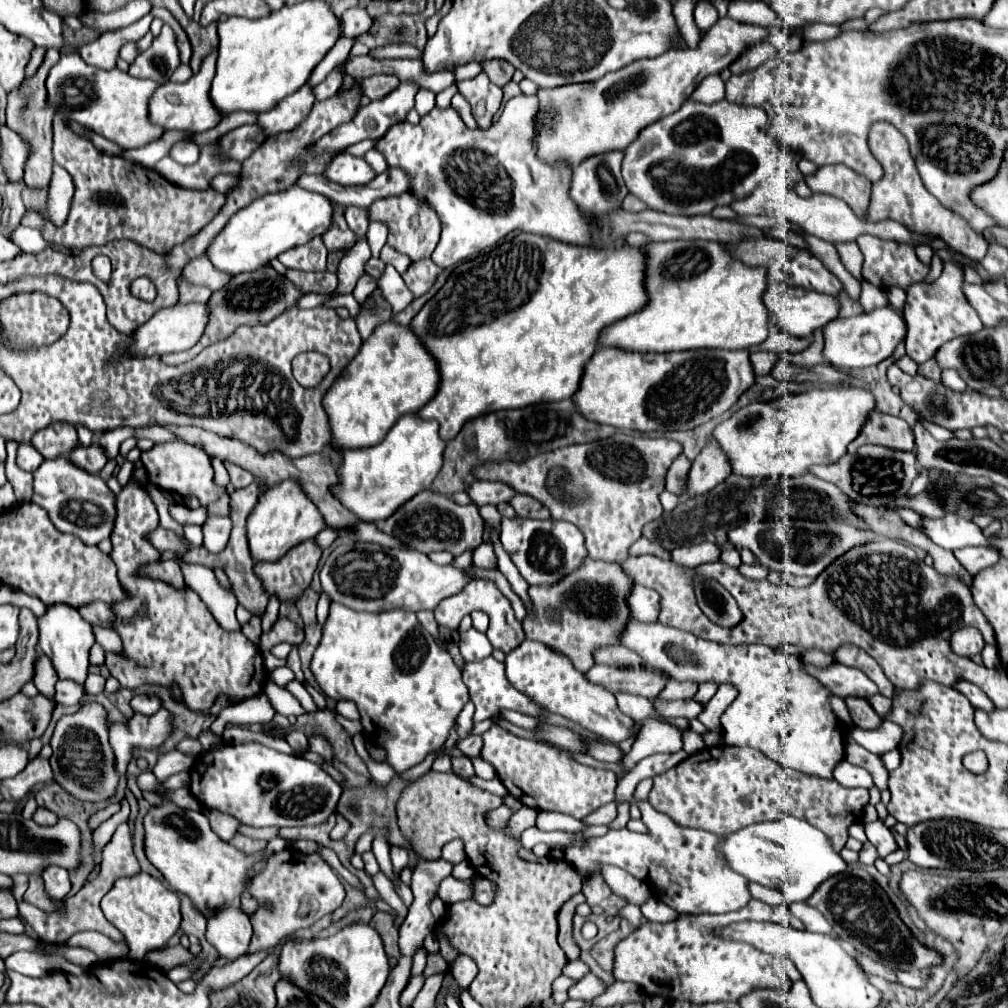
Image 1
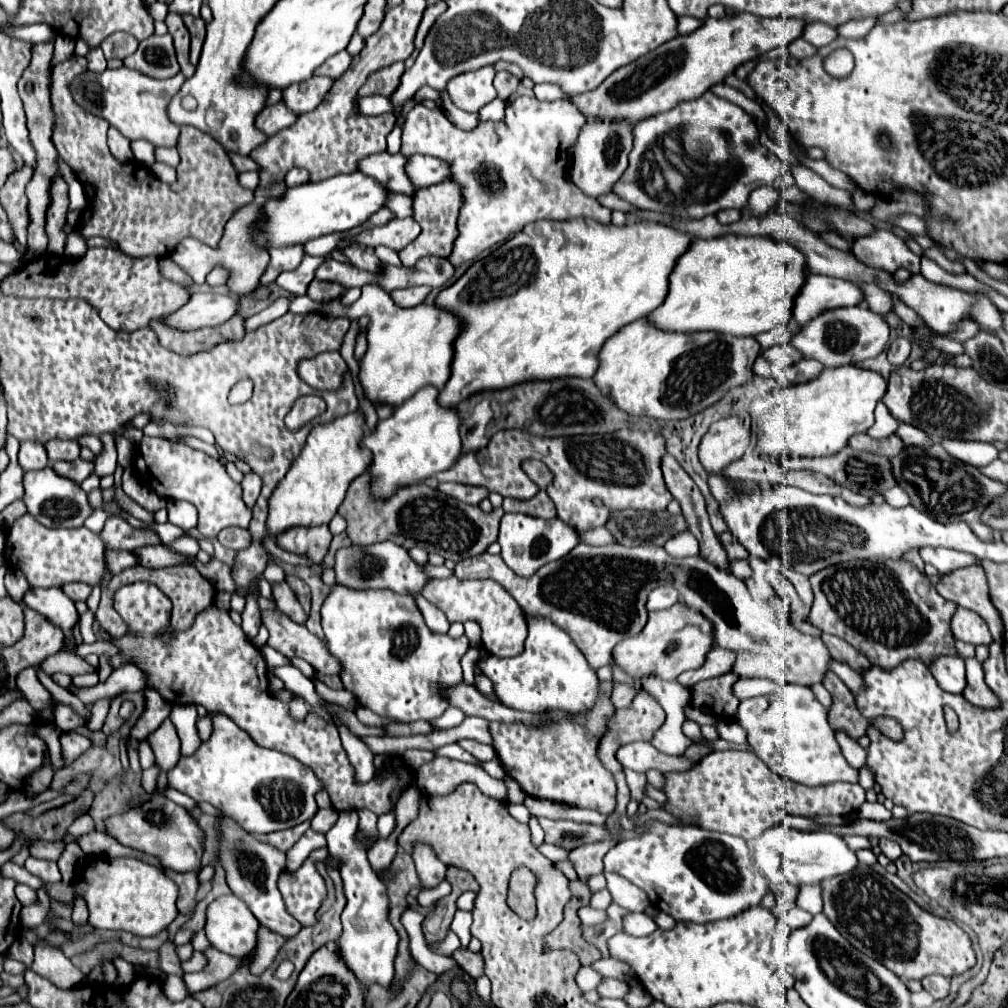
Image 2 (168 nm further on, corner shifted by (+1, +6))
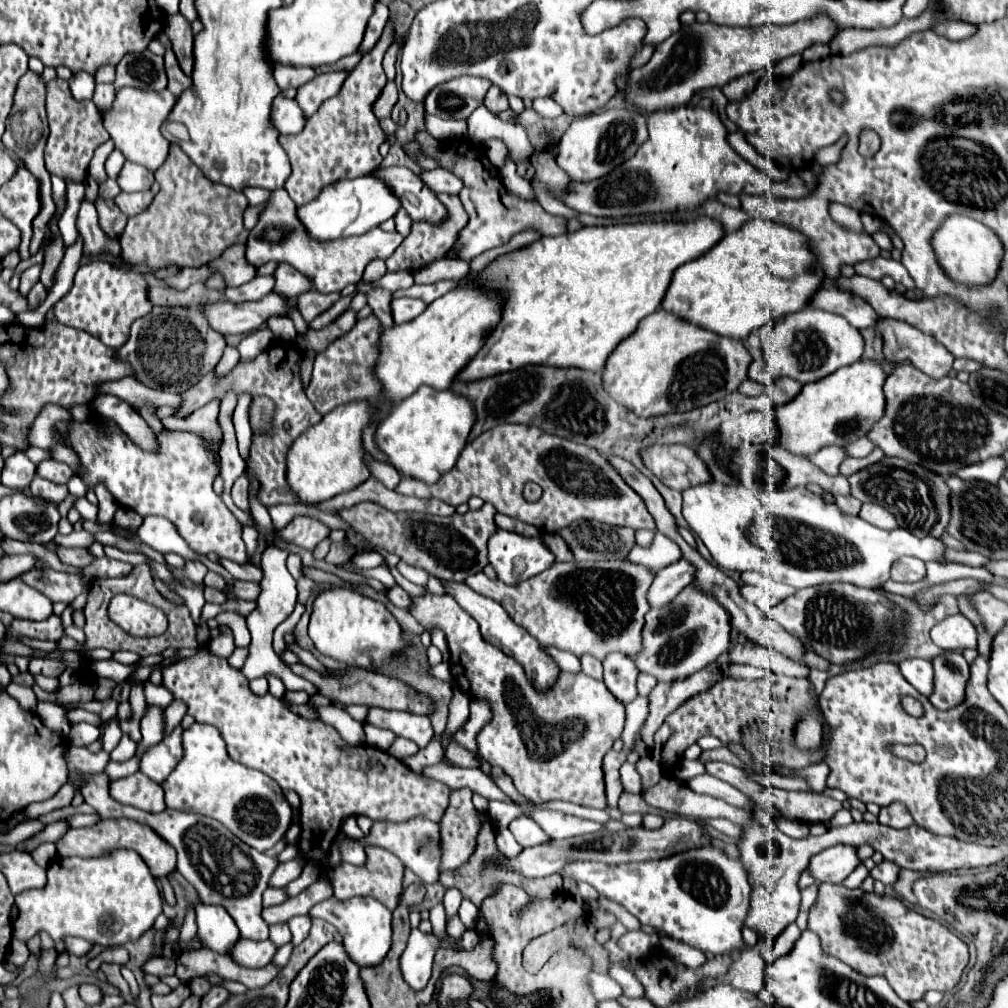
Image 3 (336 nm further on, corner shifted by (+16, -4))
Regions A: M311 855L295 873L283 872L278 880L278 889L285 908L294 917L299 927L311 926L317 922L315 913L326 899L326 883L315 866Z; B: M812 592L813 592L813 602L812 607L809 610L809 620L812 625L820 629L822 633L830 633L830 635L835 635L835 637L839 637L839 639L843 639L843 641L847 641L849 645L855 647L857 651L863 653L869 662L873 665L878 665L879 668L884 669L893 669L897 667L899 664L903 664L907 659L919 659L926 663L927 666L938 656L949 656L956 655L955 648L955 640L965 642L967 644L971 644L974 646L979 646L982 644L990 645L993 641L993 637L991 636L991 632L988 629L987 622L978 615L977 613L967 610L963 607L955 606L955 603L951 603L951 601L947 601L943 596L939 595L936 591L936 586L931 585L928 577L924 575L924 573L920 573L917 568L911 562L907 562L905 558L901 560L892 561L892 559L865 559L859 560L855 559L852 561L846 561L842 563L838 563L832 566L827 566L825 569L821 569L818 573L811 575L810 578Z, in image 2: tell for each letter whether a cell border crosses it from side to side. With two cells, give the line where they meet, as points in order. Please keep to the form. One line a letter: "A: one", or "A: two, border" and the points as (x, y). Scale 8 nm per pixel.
A: one
B: two, border (957, 606), (950, 619), (950, 631), (954, 640)

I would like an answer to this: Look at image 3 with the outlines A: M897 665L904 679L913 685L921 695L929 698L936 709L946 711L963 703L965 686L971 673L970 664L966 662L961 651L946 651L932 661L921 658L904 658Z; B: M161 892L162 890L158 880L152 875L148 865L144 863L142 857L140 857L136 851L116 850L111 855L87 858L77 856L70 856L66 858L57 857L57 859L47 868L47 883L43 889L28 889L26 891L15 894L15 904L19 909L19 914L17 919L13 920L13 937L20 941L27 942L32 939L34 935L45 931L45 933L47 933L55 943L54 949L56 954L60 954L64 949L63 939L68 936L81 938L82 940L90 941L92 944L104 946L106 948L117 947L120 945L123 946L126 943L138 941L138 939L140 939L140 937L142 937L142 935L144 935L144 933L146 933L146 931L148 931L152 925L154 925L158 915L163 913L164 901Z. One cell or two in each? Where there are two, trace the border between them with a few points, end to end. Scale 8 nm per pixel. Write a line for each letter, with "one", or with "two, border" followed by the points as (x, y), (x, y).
A: two, border (931, 661), (934, 689), (929, 698)
B: one

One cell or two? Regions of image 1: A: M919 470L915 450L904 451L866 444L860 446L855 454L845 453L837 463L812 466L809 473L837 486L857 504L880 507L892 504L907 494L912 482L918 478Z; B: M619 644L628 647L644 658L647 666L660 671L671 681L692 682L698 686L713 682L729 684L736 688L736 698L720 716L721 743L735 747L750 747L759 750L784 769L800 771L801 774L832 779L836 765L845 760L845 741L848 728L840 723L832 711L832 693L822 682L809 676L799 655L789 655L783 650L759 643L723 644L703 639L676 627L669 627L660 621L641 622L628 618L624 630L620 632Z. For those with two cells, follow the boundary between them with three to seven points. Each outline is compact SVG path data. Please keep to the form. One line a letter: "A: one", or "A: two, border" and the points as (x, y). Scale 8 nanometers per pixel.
A: one
B: one

